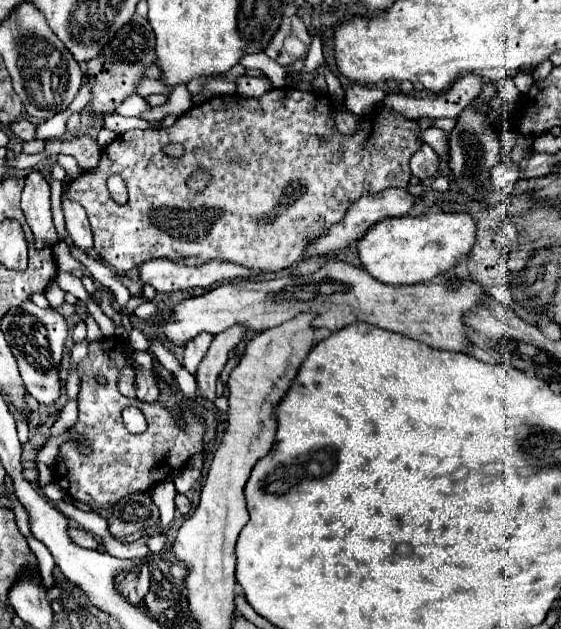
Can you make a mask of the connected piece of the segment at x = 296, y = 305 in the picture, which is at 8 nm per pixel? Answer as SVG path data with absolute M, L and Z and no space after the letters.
M328 261L314 275L284 275L262 281L238 279L218 285L204 295L186 299L174 307L174 315L162 327L162 335L176 345L186 345L202 331L218 335L234 323L240 323L250 331L262 331L282 325L298 313L314 311L318 313L312 321L314 327L338 331L350 323L366 321L386 331L426 343L432 349L470 353L472 345L468 345L468 325L464 325L464 313L468 313L472 305L480 305L480 289L484 287L472 279L460 279L460 289L448 289L448 281L390 287L376 281L360 267L344 261Z

